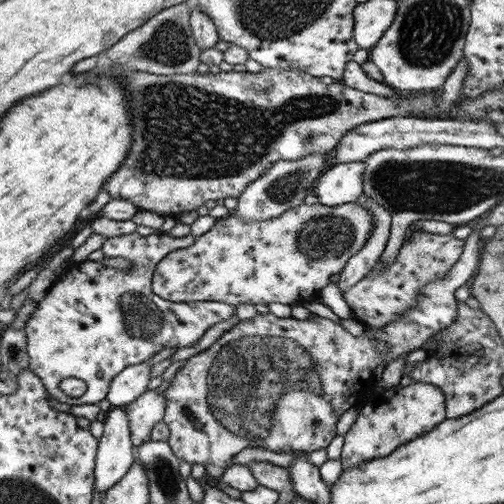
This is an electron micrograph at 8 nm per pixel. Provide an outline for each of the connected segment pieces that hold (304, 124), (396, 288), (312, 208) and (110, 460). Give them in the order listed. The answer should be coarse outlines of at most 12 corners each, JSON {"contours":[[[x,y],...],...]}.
{"contours":[[[112,66],[133,142],[103,182],[161,216],[237,199],[277,160],[425,117],[299,68]],[[404,240],[341,291],[354,320],[381,328],[446,276],[464,241]],[[363,205],[229,213],[154,267],[169,302],[303,303],[373,229]],[[123,407],[110,410],[98,438],[97,494],[117,484],[135,458]]]}

